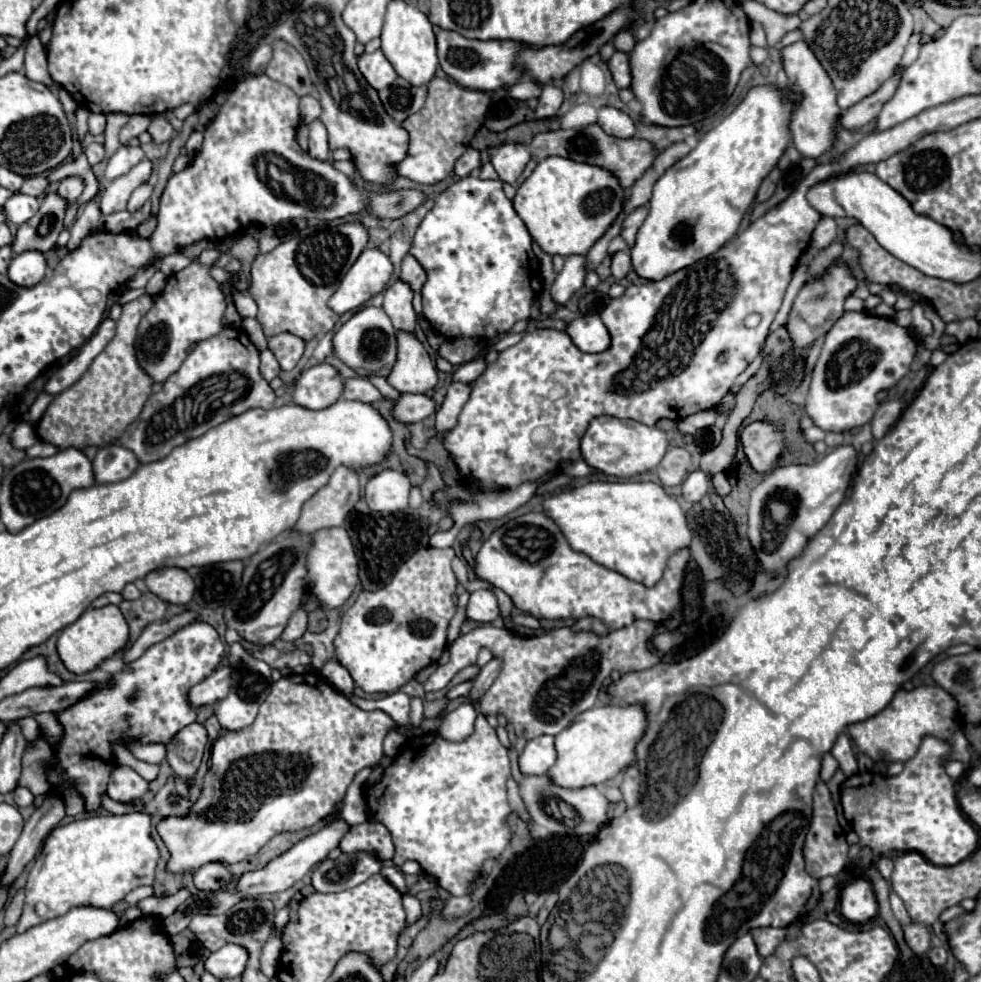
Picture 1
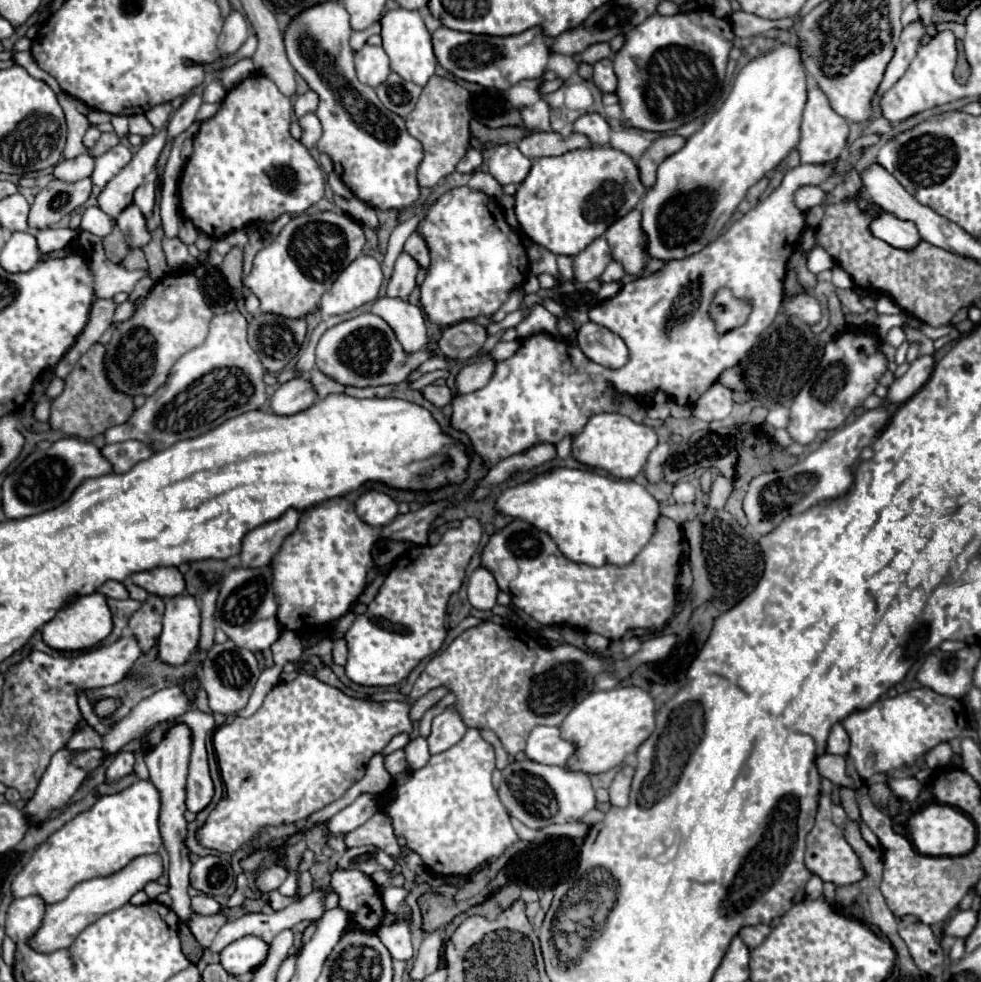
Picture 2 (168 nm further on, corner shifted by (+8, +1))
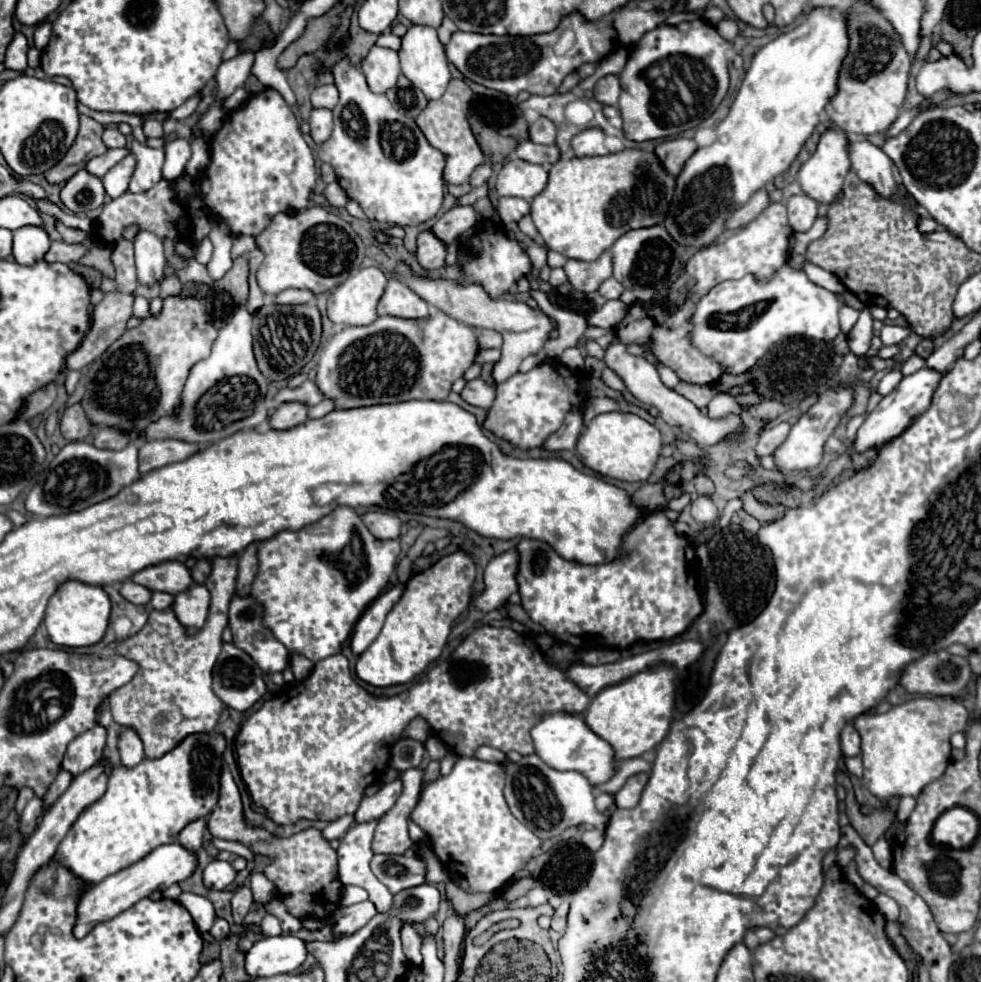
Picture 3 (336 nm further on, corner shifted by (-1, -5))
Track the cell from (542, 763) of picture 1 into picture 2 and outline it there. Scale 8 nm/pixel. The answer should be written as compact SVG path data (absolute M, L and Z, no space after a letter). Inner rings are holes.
M537 726L527 738L525 756L539 764L563 766L573 754L573 744L559 738L559 728Z

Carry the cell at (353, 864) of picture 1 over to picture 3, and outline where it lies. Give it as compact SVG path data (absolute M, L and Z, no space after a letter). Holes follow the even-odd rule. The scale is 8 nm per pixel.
M376 854L372 858L372 872L392 894L412 886L426 884L426 864L416 854L414 856Z

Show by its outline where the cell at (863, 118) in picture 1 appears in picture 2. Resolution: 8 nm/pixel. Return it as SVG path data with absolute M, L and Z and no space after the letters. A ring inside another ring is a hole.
M913 22L903 28L903 34L895 46L895 54L893 54L891 62L887 64L883 80L877 88L877 96L883 96L903 76L903 72L907 70L909 62L913 60L913 56L917 52L917 46L919 46L919 40L923 34L925 34L925 28L921 26L921 22Z

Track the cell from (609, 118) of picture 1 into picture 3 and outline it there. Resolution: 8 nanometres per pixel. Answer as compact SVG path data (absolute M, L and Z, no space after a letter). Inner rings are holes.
M590 128L590 130L576 134L570 140L570 150L578 158L580 156L604 156L604 154L608 154L608 150L604 146L604 132L600 128Z

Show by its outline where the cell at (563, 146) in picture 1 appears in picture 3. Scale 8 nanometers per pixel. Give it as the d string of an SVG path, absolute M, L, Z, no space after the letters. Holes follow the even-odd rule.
M530 140L518 142L516 152L514 152L520 160L532 162L532 164L554 164L560 158L558 146L542 146L542 144L534 144Z

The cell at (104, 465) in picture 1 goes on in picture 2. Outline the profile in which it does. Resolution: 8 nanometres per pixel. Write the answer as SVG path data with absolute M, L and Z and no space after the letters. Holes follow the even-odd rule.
M127 440L127 442L103 446L101 454L111 464L113 472L123 474L123 472L129 472L137 462L149 458L153 454L153 450L147 444L143 444L143 442Z

